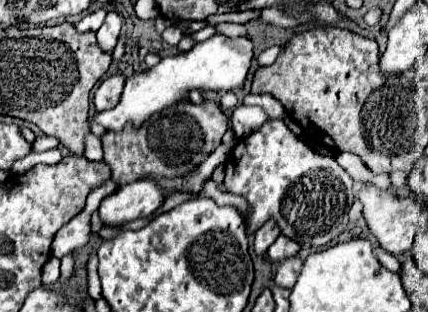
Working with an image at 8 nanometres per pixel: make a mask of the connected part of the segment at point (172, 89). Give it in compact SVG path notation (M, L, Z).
M214 34L212 38L194 44L194 48L188 52L166 56L156 66L134 72L130 78L126 78L126 86L118 106L114 106L112 110L96 112L94 122L104 126L106 130L122 132L128 124L138 128L152 114L162 112L164 108L176 106L180 102L186 102L192 90L226 92L226 90L242 88L252 64L252 56L254 56L254 42L250 36L228 38L222 34Z

